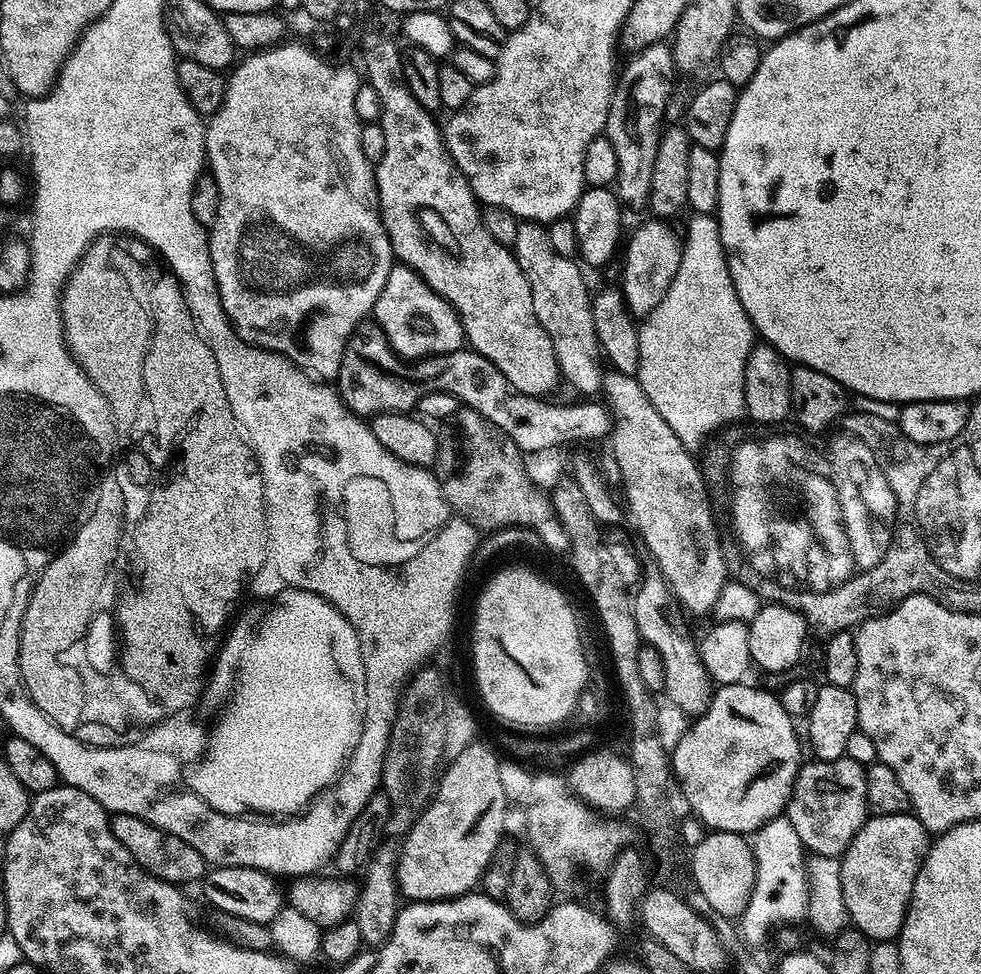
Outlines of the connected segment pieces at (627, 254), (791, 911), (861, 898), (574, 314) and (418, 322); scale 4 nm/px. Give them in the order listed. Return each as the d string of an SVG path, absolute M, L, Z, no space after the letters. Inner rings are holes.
M651 218L640 224L626 240L624 252L624 284L622 291L624 301L628 303L628 311L633 317L648 316L658 306L670 286L674 282L674 274L678 274L678 266L682 262L682 236L679 231L671 228L664 218ZM628 244L628 249L627 248Z
M781 814L766 822L751 837L756 863L754 890L744 913L738 918L738 931L748 946L760 944L775 924L803 921L807 914L808 880L805 870L806 849L802 838L790 826L787 815Z
M908 812L865 820L844 855L839 857L842 896L851 927L857 928L872 942L892 942L899 937L908 903L912 901L914 882L929 847L929 832L917 816Z
M534 220L517 223L517 233L514 234L514 242L510 247L518 266L522 266L522 274L526 274L530 298L534 302L534 314L554 346L554 358L560 367L563 383L568 383L580 392L599 393L602 367L596 362L598 345L592 296L588 292L583 274L580 273L581 265L571 256L558 254L558 250L554 250L554 245L550 242L547 227Z
M393 263L386 286L382 294L378 294L371 315L386 334L388 345L405 358L442 356L461 351L466 344L458 313L407 264Z

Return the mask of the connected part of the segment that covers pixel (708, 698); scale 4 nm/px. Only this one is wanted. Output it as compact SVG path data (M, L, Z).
M646 550L639 553L638 559L643 576L635 589L632 609L638 622L640 639L647 647L656 648L658 654L662 654L662 662L666 666L663 695L670 702L674 702L674 706L678 706L678 710L682 710L685 716L701 716L708 708L708 703L712 701L714 681L708 675L700 657L697 641L694 636L692 640L692 632L684 621L686 613L676 601L676 595L672 593L670 585L664 581L659 566Z

